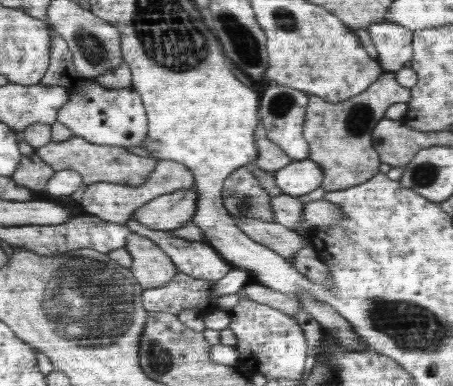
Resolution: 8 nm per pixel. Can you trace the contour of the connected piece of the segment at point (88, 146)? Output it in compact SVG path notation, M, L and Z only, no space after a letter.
M75 135L59 143L49 142L45 146L35 148L34 153L37 153L45 163L51 164L55 172L67 169L79 172L84 185L103 181L138 187L145 182L157 165L155 158L141 157L123 146L97 145Z

